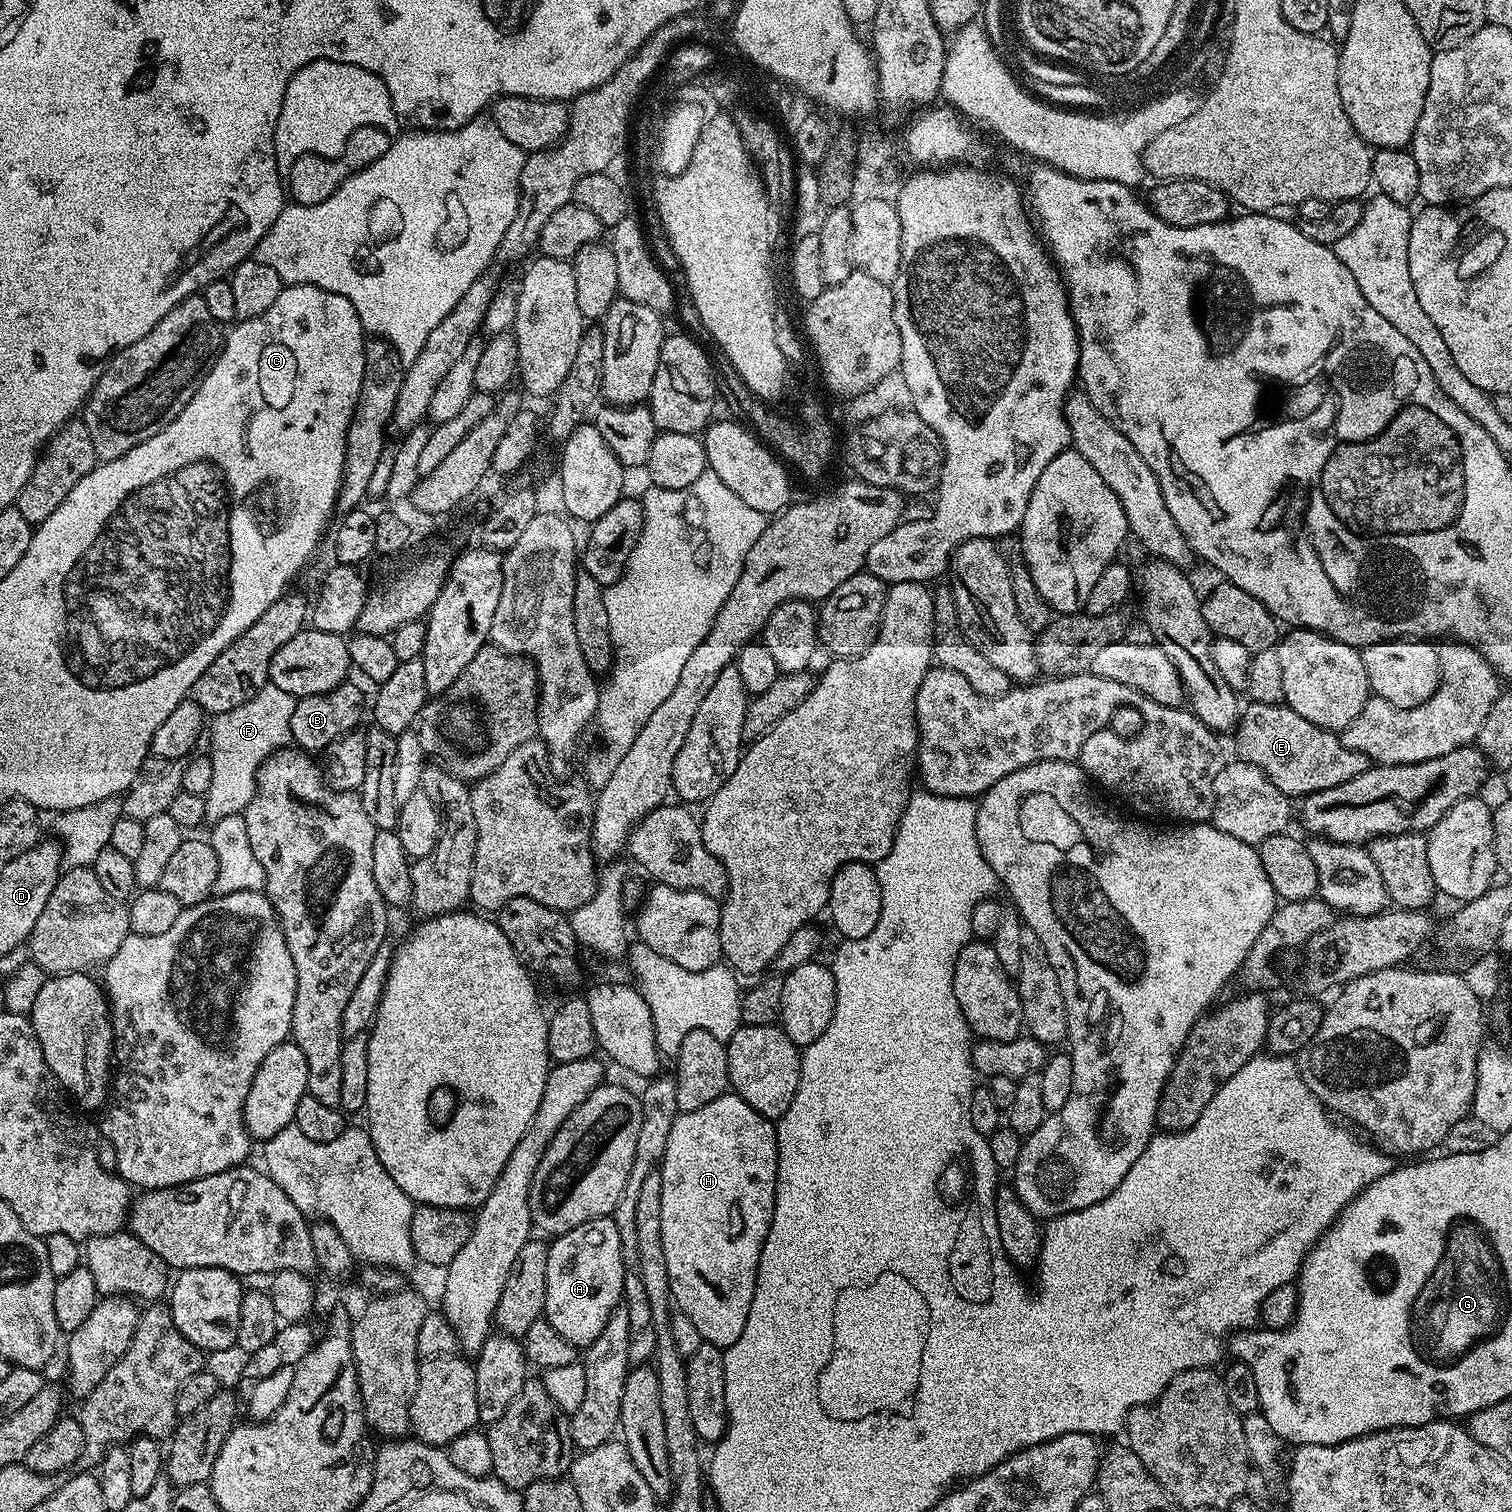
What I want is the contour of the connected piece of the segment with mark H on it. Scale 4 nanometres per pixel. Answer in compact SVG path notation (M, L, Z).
M735 1094L719 1096L714 1098L714 1102L706 1102L702 1110L690 1110L676 1115L674 1126L670 1129L670 1138L666 1142L666 1154L658 1171L662 1182L662 1254L666 1256L666 1274L670 1274L670 1290L675 1307L682 1314L686 1314L690 1322L694 1322L703 1343L719 1344L721 1349L728 1348L734 1342L738 1342L742 1329L746 1327L746 1318L750 1318L750 1302L754 1302L758 1262L774 1214L776 1125L762 1114L758 1114L740 1096Z

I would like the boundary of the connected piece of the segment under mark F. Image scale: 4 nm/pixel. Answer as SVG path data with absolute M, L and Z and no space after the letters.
M267 683L256 692L254 699L248 700L234 711L223 712L216 716L210 724L210 758L213 771L213 780L207 794L204 796L206 806L205 821L213 824L226 816L242 814L246 805L252 801L256 793L256 772L273 752L279 751L291 741L290 718L293 717L297 699L284 690Z

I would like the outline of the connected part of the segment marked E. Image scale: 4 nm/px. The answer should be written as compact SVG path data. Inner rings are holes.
M1249 703L1236 721L1235 755L1250 766L1258 766L1282 794L1289 798L1303 798L1318 790L1330 790L1330 786L1342 786L1350 778L1358 778L1370 766L1367 756L1350 750L1335 731L1306 722L1302 714L1294 714L1288 705Z

